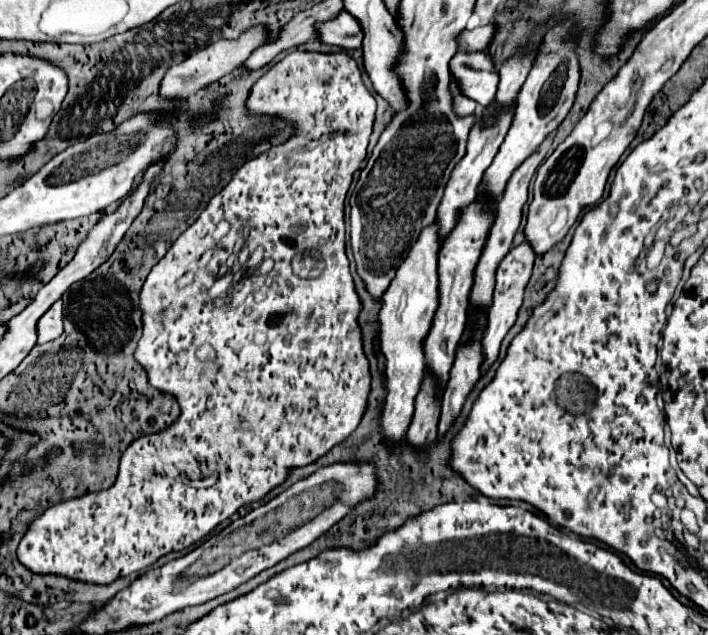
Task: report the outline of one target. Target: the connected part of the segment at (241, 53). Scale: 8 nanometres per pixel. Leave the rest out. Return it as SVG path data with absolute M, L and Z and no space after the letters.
M254 27L248 29L244 35L240 35L240 39L236 41L228 41L228 39L220 39L216 43L212 43L210 47L190 55L186 61L182 61L180 65L174 65L166 71L162 83L160 83L160 95L162 99L172 99L172 101L186 101L188 97L192 97L196 91L208 87L210 83L222 79L226 73L232 73L236 67L240 67L246 57L250 57L250 53L260 47L262 43L266 43L266 31L262 27Z

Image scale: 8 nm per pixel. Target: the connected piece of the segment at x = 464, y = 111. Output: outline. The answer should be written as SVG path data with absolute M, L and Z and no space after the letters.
M452 79L452 85L450 85L450 91L452 91L452 95L454 95L454 109L456 109L456 113L458 113L460 117L472 115L472 113L474 113L474 109L476 109L476 103L474 103L472 99L468 99L468 97L460 95L460 91L458 91L458 87L456 87L456 81L454 81L454 79Z

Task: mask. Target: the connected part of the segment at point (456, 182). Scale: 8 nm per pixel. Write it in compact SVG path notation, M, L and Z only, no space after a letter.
M514 109L506 111L506 113L498 113L494 115L496 117L496 123L494 127L480 127L482 125L482 117L478 117L474 129L470 131L470 139L468 139L468 151L466 155L462 157L462 161L456 165L456 169L452 171L452 177L446 185L446 191L444 191L444 197L442 197L442 203L438 207L438 219L436 219L436 225L438 225L438 241L442 243L446 239L446 235L450 235L452 227L456 225L458 217L460 217L460 211L464 207L468 207L470 203L476 201L478 197L478 185L482 181L482 175L486 171L486 167L492 163L494 155L498 153L498 147L502 145L502 139L506 135L506 131L510 129L510 123L512 123L512 115L514 115Z

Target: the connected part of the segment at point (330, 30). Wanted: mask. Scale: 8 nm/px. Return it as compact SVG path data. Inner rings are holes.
M340 11L328 21L316 23L316 33L322 43L336 45L342 49L360 49L362 43L362 29L358 21L346 11Z

